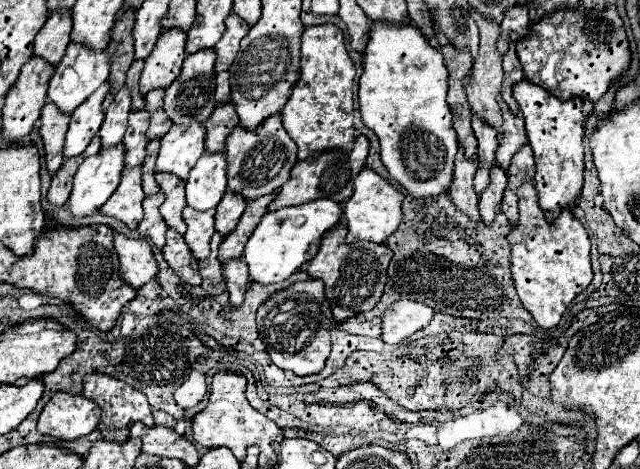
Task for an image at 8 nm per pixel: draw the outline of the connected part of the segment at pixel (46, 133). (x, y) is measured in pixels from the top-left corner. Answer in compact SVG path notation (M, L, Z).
M51 104L43 106L39 134L45 144L45 166L51 176L63 164L63 138L67 132L67 124L69 124L69 116L63 118L63 114L59 114L59 110L55 110L55 106Z

